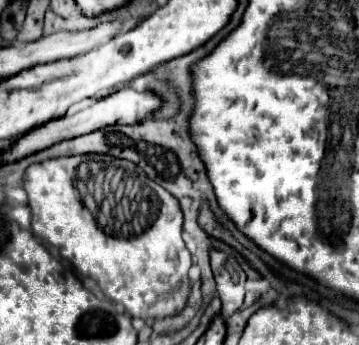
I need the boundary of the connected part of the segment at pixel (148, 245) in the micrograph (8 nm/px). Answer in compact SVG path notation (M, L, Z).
M108 155L48 159L26 169L24 189L32 209L32 233L54 245L82 277L92 279L100 291L114 303L120 303L130 317L158 319L184 311L190 295L188 271L192 259L182 239L182 209L178 199L148 179L140 167Z

